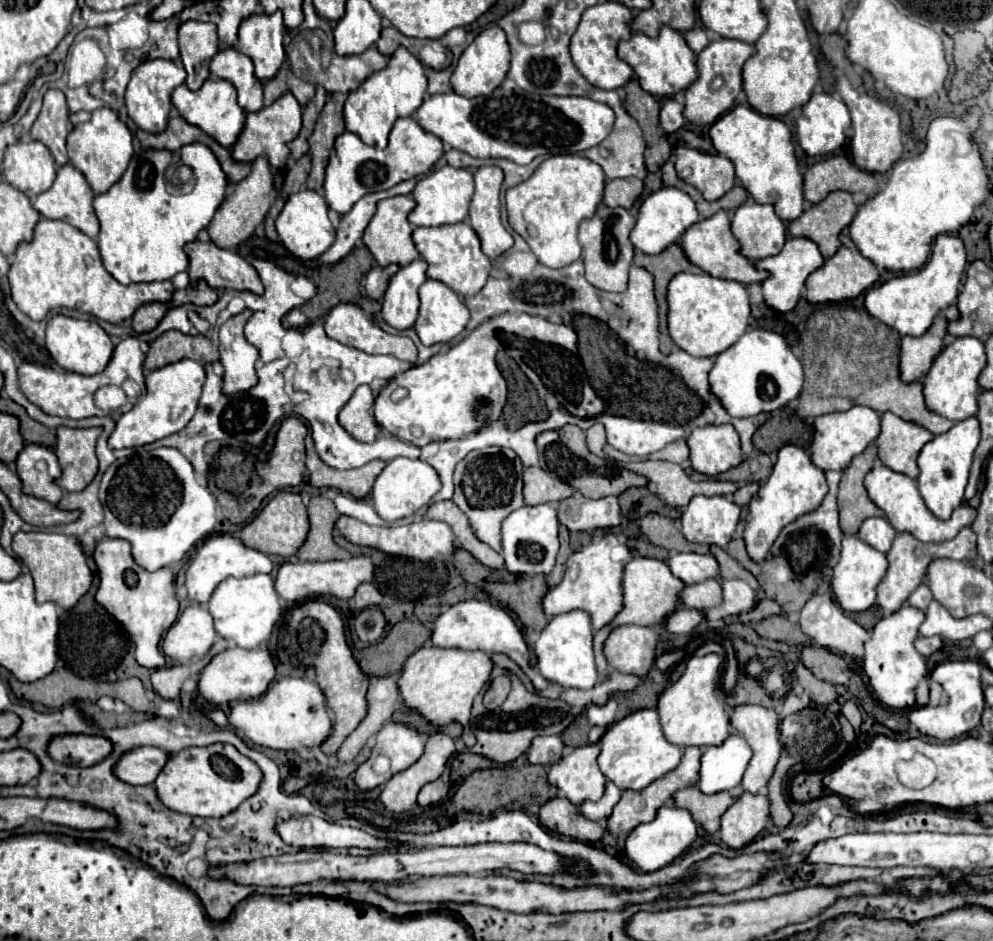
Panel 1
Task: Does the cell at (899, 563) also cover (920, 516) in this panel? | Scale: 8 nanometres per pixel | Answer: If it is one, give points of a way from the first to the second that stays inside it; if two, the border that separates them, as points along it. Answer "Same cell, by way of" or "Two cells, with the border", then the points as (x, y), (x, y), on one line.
Two cells, with the border (897, 532), (909, 532), (914, 538), (922, 542), (945, 542), (954, 539), (962, 528), (971, 527)

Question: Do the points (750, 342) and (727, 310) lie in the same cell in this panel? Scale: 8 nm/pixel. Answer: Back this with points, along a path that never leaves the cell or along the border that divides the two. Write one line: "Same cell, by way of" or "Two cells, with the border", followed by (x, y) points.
Two cells, with the border (714, 358), (730, 348), (732, 344), (735, 344), (740, 339), (740, 336), (745, 334), (750, 327)

